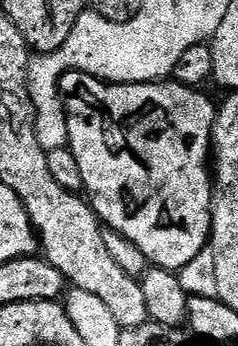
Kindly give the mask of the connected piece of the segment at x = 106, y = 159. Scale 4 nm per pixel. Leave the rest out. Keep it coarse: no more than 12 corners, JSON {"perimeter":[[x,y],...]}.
{"perimeter":[[60,83],[95,214],[159,270],[212,238],[215,103]]}

